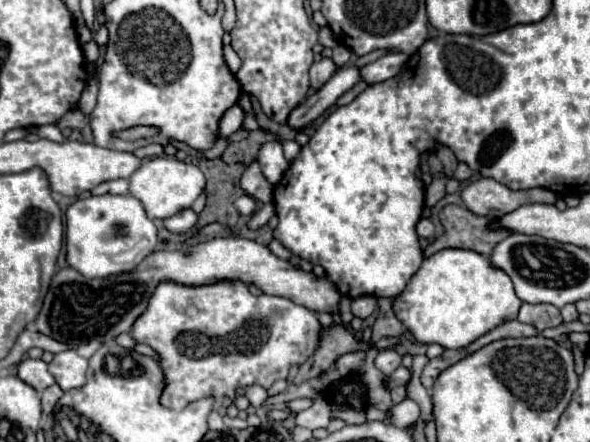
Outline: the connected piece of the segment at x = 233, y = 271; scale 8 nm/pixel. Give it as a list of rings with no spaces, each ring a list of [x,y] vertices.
[[[219,236],[207,242],[189,246],[187,250],[161,250],[149,254],[135,270],[89,280],[79,274],[75,268],[63,268],[53,276],[51,288],[45,296],[43,308],[35,320],[35,326],[41,334],[65,342],[71,348],[77,348],[85,342],[109,342],[123,332],[129,332],[135,324],[135,318],[143,314],[147,302],[159,282],[175,282],[183,286],[203,286],[223,280],[241,280],[253,284],[265,294],[289,298],[295,304],[301,304],[313,312],[337,312],[339,290],[323,276],[315,278],[311,272],[297,270],[287,260],[281,260],[271,254],[263,244],[241,236]]]

